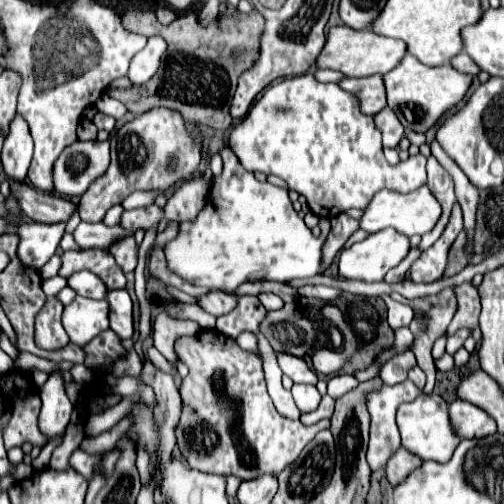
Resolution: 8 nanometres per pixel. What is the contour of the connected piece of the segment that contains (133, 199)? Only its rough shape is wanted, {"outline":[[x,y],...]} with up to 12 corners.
{"outline":[[136,191],[122,201],[124,209],[152,205],[162,191]]}

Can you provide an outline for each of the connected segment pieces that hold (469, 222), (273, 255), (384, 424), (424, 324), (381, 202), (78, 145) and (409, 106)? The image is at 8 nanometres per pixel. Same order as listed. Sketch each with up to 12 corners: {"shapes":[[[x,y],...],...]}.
{"shapes":[[[430,143],[432,155],[450,173],[456,199],[464,211],[468,249],[474,243],[478,189],[462,169],[444,153],[440,143]],[[232,149],[168,269],[210,291],[308,279],[320,237]],[[408,379],[368,393],[372,471],[400,447],[396,409],[414,401]],[[438,295],[406,299],[424,315],[414,319],[412,353],[426,373],[422,393],[432,393],[436,367],[430,351],[456,313],[456,295]],[[426,185],[412,193],[382,189],[360,229],[392,227],[406,237],[432,231],[440,203]],[[108,141],[60,153],[54,191],[80,197],[110,165]],[[404,55],[382,75],[388,107],[428,131],[472,77]]]}

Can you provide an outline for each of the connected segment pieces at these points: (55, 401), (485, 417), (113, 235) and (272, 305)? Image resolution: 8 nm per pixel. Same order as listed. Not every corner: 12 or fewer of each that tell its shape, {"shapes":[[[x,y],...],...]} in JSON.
{"shapes":[[[54,371],[40,389],[38,425],[52,441],[64,433],[74,405]],[[452,401],[448,413],[460,439],[496,433],[496,421],[468,401]],[[84,223],[74,231],[80,247],[108,247],[132,233],[120,225]],[[260,293],[258,299],[268,311],[276,311],[284,301],[276,293]]]}

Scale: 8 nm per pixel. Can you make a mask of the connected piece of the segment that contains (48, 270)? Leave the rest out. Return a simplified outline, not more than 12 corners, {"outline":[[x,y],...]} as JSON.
{"outline":[[54,257],[40,269],[40,277],[58,275],[60,257]]}

